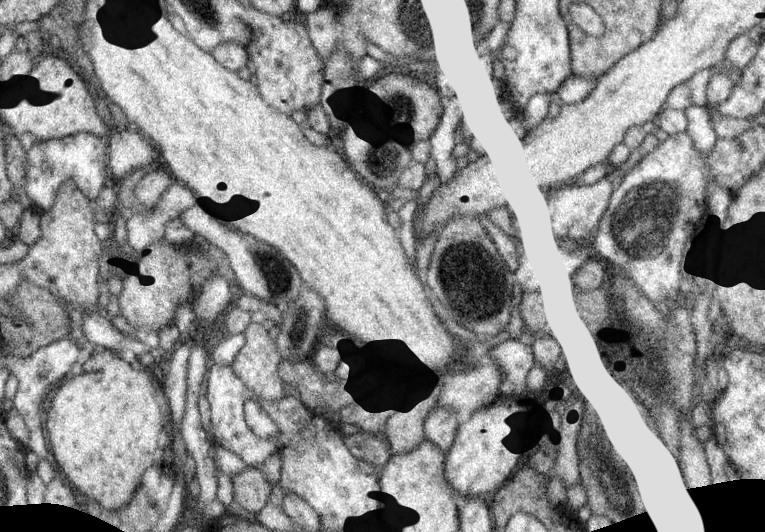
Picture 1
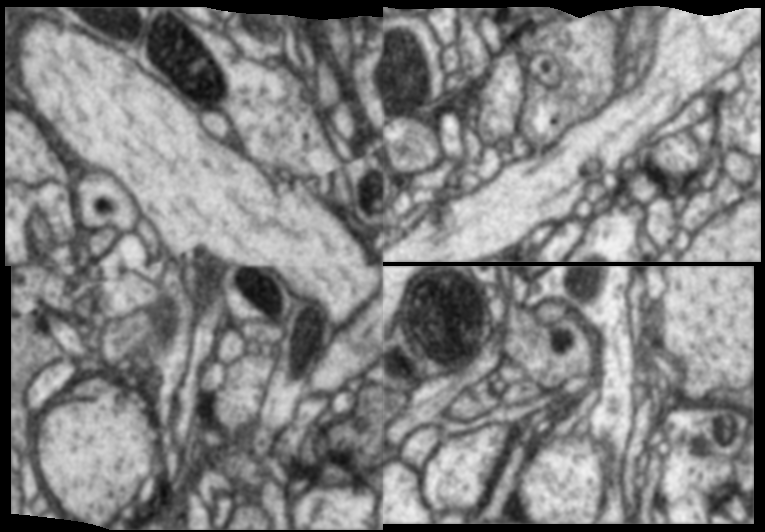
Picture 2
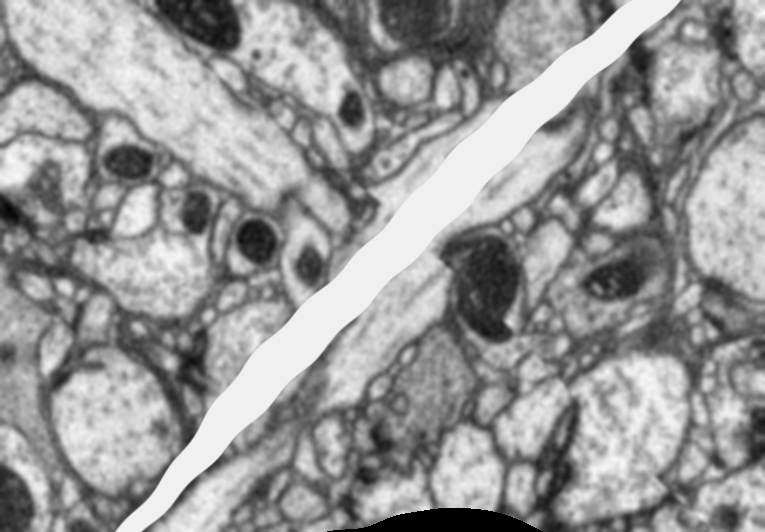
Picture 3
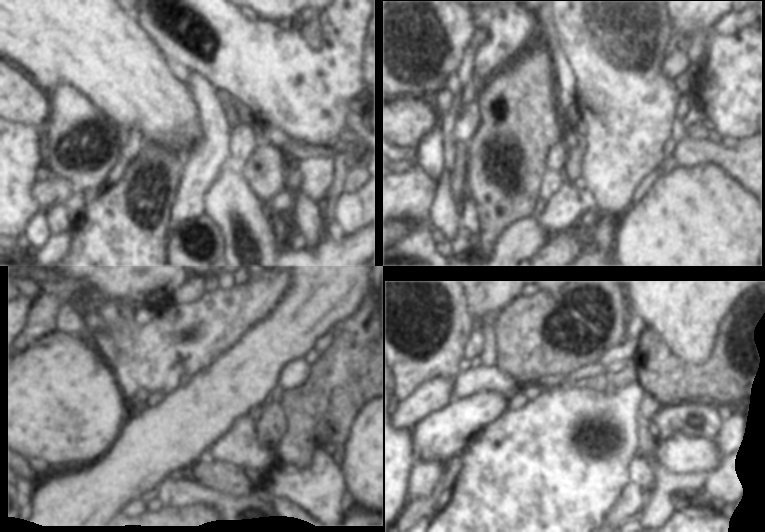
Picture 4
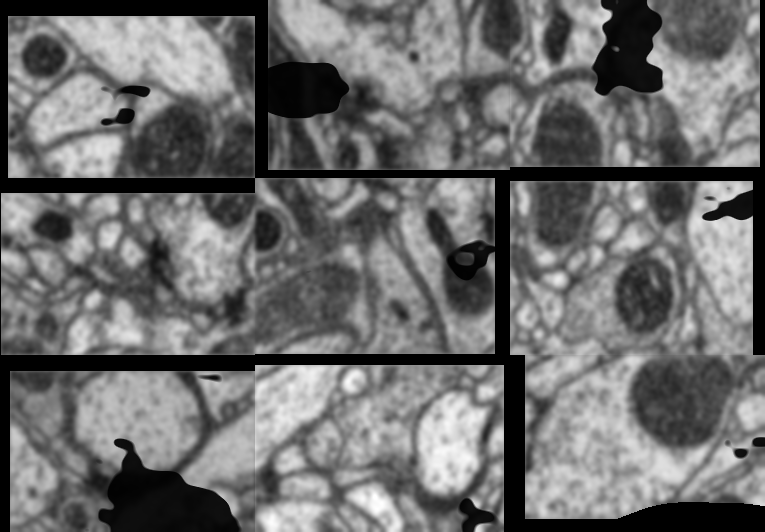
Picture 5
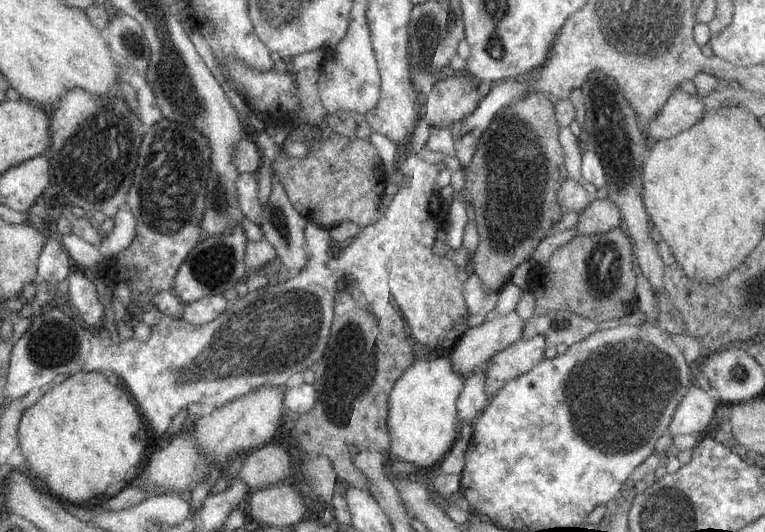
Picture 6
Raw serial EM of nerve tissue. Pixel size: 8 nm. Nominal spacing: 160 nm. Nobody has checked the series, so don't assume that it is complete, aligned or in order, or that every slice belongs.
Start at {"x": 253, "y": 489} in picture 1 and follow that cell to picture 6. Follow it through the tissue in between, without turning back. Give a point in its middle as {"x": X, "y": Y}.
{"x": 277, "y": 507}

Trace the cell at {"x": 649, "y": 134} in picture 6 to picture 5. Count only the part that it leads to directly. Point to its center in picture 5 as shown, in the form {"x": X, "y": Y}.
{"x": 750, "y": 124}

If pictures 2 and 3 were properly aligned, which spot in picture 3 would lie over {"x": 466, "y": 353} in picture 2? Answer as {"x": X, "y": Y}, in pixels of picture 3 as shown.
{"x": 506, "y": 310}

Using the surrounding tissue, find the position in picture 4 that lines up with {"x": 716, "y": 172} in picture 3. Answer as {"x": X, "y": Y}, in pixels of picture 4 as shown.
{"x": 663, "y": 220}

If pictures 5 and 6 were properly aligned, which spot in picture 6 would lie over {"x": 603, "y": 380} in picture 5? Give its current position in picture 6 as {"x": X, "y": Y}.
{"x": 545, "y": 383}

